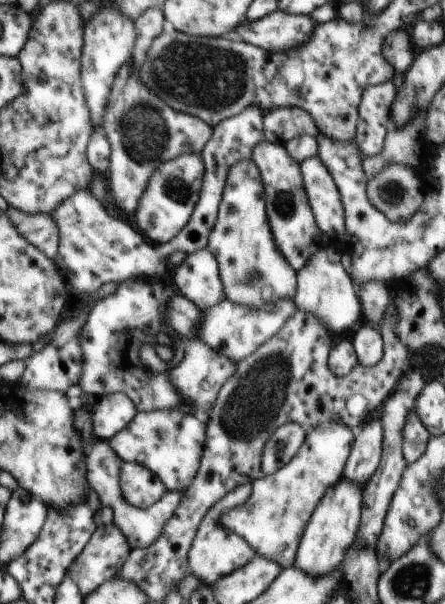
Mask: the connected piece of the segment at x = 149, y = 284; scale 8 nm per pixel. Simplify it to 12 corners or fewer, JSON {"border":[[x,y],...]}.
{"border":[[119,281],[81,332],[94,398],[122,392],[138,412],[180,410],[165,372],[139,362],[176,293]]}

